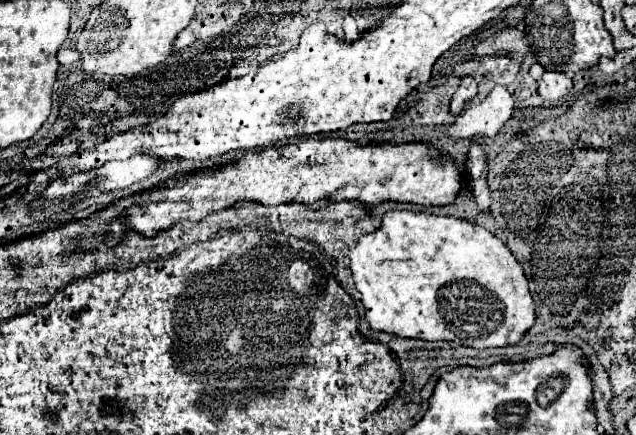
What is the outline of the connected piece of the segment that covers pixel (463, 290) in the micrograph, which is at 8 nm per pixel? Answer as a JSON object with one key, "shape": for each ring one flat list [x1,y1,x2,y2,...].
{"shape":[[388,210,382,218,382,224,378,230,370,234,362,234,356,244,350,248,350,268,352,268,352,278,356,284,356,290,362,294,362,304,366,308,366,320,370,322,372,330,378,332,390,332,402,338,420,338,420,340,452,340,462,346,472,346,472,348,488,348,488,346,508,346,508,344,518,344,520,338,532,328,534,324,534,302,532,294,528,290,528,278,524,276,522,266,516,262,512,252,504,242,500,242,498,236,488,232,486,228,462,220,462,218,452,218,452,216,434,216,434,214,424,214,424,212,412,212,412,210]]}

